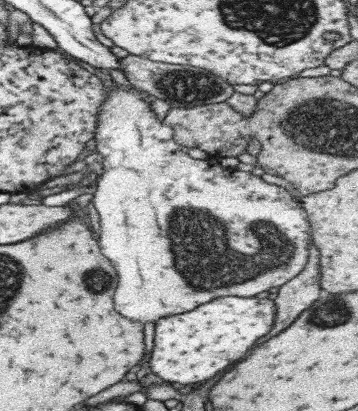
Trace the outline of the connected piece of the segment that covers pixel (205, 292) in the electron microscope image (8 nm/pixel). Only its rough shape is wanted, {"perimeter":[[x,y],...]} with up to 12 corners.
{"perimeter":[[105,89],[90,209],[149,324],[299,275],[299,199]]}

